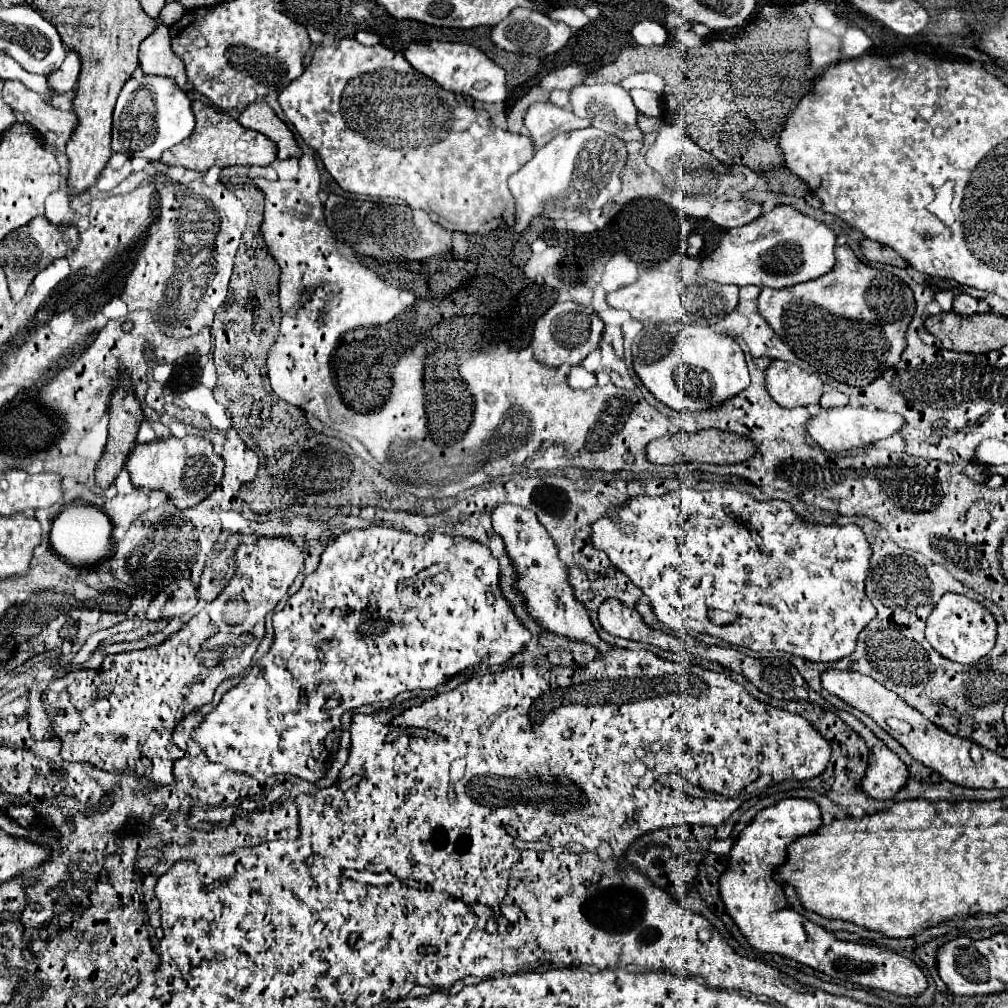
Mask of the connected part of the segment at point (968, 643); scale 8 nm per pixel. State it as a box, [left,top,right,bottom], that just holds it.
[927,593,997,663]

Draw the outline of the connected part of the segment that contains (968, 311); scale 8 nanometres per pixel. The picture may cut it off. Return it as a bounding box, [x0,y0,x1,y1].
[953,293,977,315]

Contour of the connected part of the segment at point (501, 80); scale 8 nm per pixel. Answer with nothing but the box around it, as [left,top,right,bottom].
[405,41,507,103]

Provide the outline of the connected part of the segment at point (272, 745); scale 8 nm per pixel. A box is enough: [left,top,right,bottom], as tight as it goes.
[191,525,531,783]

